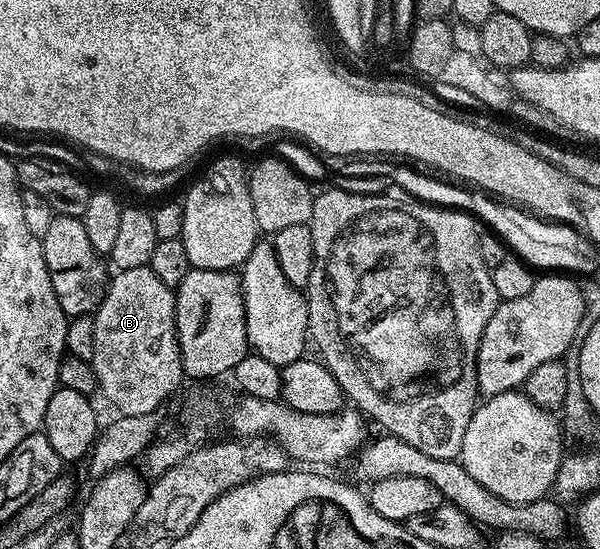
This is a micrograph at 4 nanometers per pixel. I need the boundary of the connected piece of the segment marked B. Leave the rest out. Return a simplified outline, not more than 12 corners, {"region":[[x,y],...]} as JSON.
{"region":[[119,270],[94,313],[99,391],[153,414],[185,379],[176,294]]}

